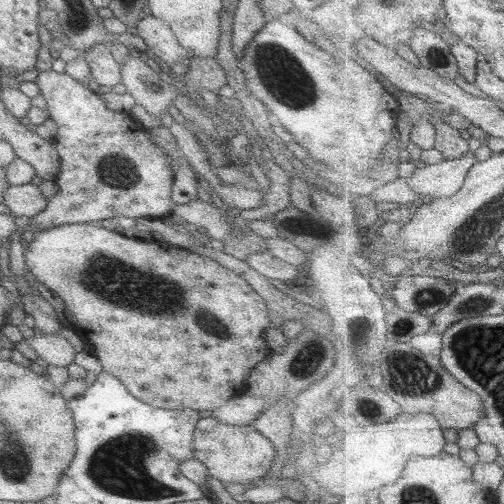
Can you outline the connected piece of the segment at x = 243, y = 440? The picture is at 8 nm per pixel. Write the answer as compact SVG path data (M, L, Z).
M213 417L199 418L192 430L192 458L199 460L207 468L207 474L216 478L222 484L243 484L260 480L267 474L271 462L276 460L276 450L273 443L259 434L252 425L230 425L222 423Z

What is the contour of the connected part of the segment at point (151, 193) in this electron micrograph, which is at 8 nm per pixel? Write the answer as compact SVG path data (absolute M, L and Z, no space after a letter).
M53 70L49 71L35 71L35 84L39 89L39 95L45 99L47 105L47 115L48 118L54 122L56 125L56 138L53 142L55 150L57 151L58 157L60 158L60 167L59 172L54 178L54 183L59 189L58 192L48 200L45 208L41 210L39 214L31 217L31 225L37 226L37 229L33 233L47 230L48 228L62 225L62 224L83 224L91 223L95 224L98 221L105 220L107 218L118 218L120 216L125 216L125 218L139 218L151 217L151 218L163 218L169 216L175 209L175 205L171 203L171 188L173 180L173 171L171 171L165 161L166 155L161 151L157 145L154 145L151 140L149 140L149 133L139 122L137 122L129 113L121 111L111 111L102 103L98 98L98 94L95 94L91 89L89 89L86 84L81 84L74 79L71 79L69 76L64 75L63 73L57 73Z

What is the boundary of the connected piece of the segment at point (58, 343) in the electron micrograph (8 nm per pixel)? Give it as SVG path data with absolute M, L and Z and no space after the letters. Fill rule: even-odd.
M43 334L39 338L25 339L24 342L49 366L59 366L59 368L67 366L73 362L73 356L76 353L67 340L55 334Z

